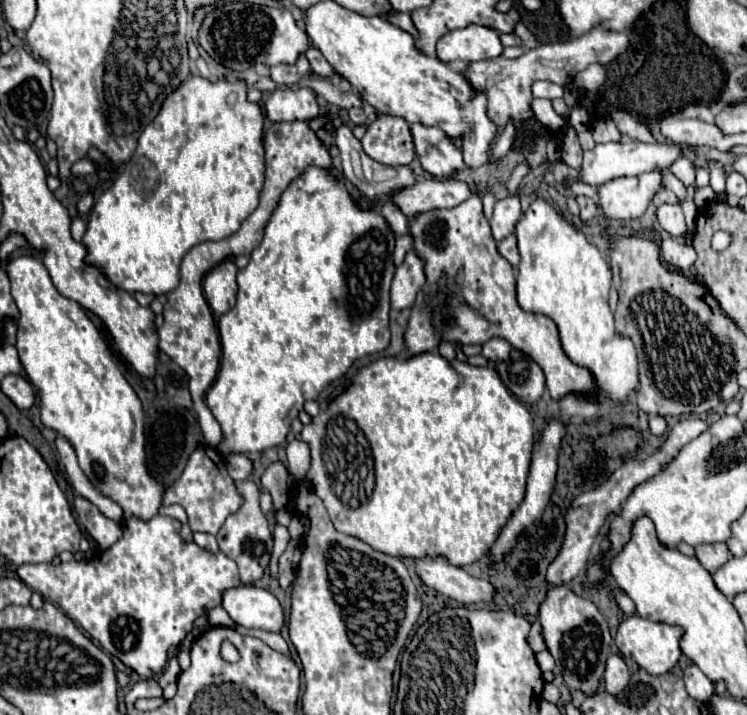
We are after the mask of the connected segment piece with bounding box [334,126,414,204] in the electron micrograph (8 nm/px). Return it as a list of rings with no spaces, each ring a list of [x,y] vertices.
[[[340,126],[336,128],[336,146],[340,148],[340,160],[342,160],[342,176],[348,184],[356,186],[366,198],[376,198],[382,204],[390,200],[390,194],[396,188],[402,186],[410,186],[414,184],[414,172],[408,166],[384,166],[376,160],[372,160],[360,146],[360,140],[352,134],[352,130],[348,126]]]

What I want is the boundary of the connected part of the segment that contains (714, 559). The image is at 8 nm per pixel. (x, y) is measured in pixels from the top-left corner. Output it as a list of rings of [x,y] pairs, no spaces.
[[[726,543],[701,544],[695,547],[695,554],[700,564],[708,572],[716,572],[720,566],[724,566],[730,558],[730,550]]]

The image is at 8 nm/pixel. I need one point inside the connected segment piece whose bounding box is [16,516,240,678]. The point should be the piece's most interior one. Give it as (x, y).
(140, 597)

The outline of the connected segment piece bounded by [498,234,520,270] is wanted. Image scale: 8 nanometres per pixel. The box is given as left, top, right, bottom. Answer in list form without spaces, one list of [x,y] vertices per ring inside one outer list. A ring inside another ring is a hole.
[[[510,234],[508,238],[504,238],[504,240],[498,242],[498,252],[500,252],[500,256],[504,256],[504,258],[514,266],[514,270],[516,270],[520,256],[518,256],[518,248],[516,248],[516,238],[514,238],[514,234]]]

